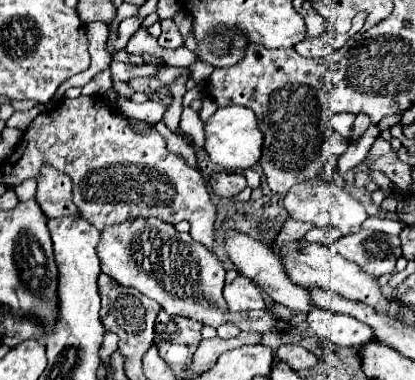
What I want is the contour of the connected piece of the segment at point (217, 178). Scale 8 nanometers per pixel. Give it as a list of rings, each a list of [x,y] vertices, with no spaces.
[[[216,172],[210,176],[212,192],[222,198],[234,198],[246,188],[246,178],[238,172]]]

